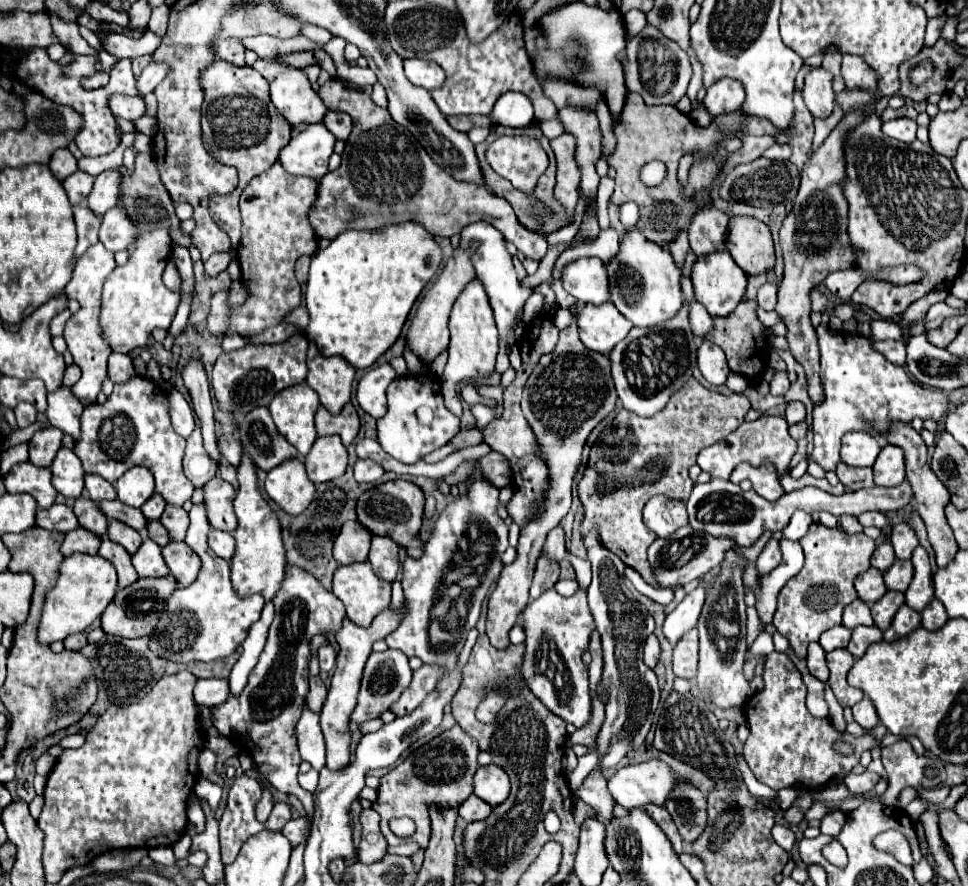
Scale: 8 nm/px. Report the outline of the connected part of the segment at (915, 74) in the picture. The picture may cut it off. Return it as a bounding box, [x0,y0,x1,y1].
[911,60,933,84]

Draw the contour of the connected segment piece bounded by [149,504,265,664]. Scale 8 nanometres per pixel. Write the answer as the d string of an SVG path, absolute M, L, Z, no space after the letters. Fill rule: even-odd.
M203 504L193 506L191 512L189 512L189 518L191 518L191 524L189 524L185 542L197 552L197 556L201 558L203 566L199 570L197 580L191 586L179 588L167 598L167 608L161 614L161 620L159 620L157 628L155 628L153 636L149 638L149 650L153 654L159 654L159 656L163 656L163 658L167 658L171 662L181 662L181 664L187 664L191 660L195 660L195 662L213 662L213 660L231 656L235 652L235 648L241 646L241 642L247 638L247 630L251 628L251 624L259 620L263 604L265 604L263 596L259 596L259 594L249 596L249 598L239 598L237 592L233 590L231 578L229 578L229 562L225 562L223 558L215 556L215 552L207 546L207 532L211 530L211 526L207 522L205 506Z

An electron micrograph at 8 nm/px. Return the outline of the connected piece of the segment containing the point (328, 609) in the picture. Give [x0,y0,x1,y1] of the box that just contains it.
[211,564,345,816]

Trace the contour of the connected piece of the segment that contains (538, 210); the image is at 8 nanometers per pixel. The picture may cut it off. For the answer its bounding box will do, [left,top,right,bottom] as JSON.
[475,122,571,234]

